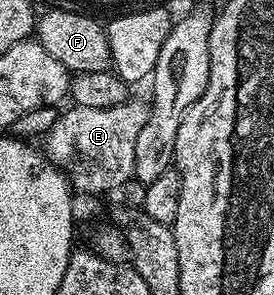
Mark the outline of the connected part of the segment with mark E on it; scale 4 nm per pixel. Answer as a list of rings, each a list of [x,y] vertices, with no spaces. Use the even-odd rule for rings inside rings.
[[[132,98],[130,101],[122,103],[121,105],[113,105],[109,109],[85,109],[84,107],[76,107],[74,105],[68,106],[68,111],[64,110],[62,114],[60,114],[59,120],[55,122],[55,124],[47,130],[47,134],[42,136],[41,143],[43,143],[43,147],[41,146],[42,154],[47,156],[47,159],[50,163],[54,163],[56,167],[59,168],[60,171],[63,172],[64,175],[67,176],[68,184],[75,193],[86,193],[88,195],[97,197],[100,196],[101,191],[107,191],[110,187],[118,188],[120,185],[127,182],[128,179],[134,176],[134,145],[137,140],[137,133],[140,132],[141,127],[145,125],[147,119],[148,112],[148,104],[146,102],[143,103],[139,99]]]

